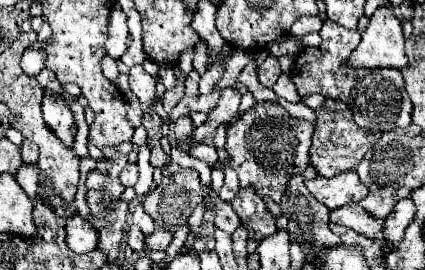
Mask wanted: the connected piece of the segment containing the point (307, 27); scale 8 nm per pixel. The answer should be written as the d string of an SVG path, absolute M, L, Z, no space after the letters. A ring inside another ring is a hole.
M304 16L304 18L298 18L292 26L292 34L296 38L302 38L310 32L318 32L322 28L322 20L318 16Z

